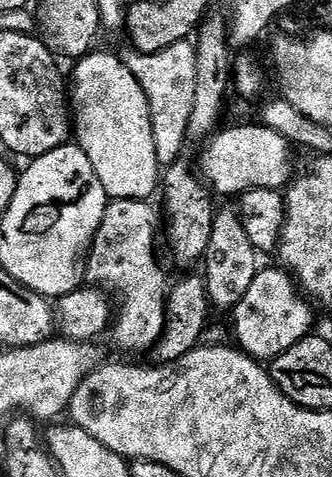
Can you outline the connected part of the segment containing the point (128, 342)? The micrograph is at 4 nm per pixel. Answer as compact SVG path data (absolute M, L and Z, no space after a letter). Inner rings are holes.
M146 199L108 202L85 264L88 284L120 295L113 311L109 336L123 351L150 352L166 324L169 280L155 256L155 238L161 235L161 215L151 205Z

